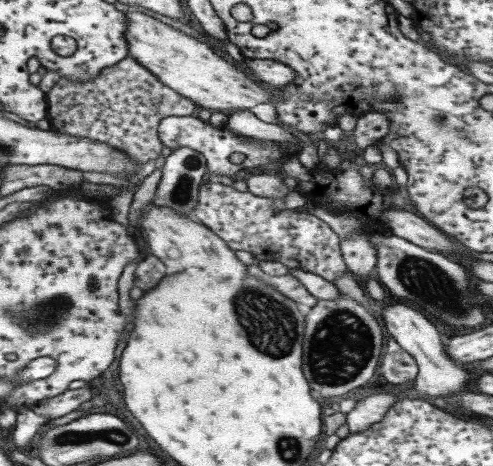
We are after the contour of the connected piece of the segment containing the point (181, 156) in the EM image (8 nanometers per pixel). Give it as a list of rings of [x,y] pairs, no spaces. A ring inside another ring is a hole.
[[[181,147],[175,149],[167,156],[162,169],[163,174],[161,174],[157,191],[152,200],[153,205],[169,207],[179,217],[189,217],[189,219],[196,221],[195,206],[197,206],[197,201],[199,201],[199,189],[207,183],[205,157],[201,153],[189,149],[189,147]]]

